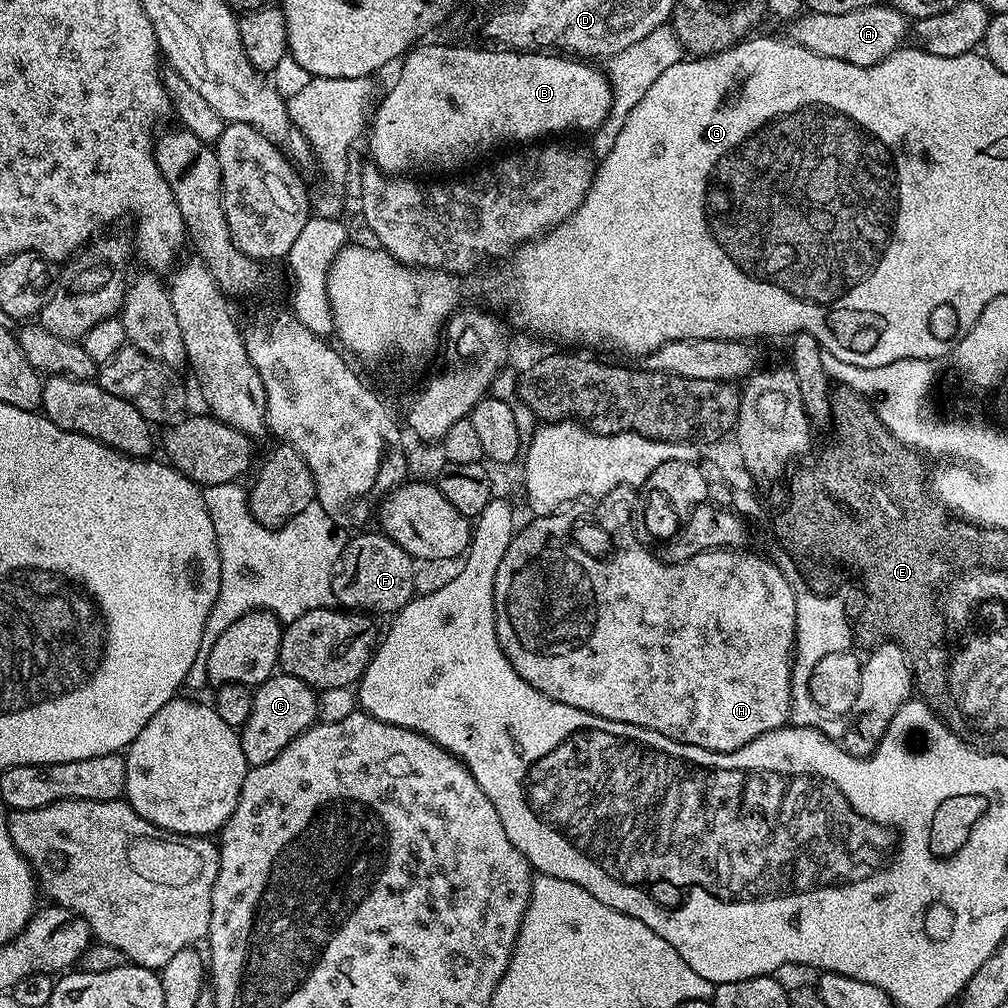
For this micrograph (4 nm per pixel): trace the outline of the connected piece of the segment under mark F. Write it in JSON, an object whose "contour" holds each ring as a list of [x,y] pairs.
{"contour":[[[361,531],[347,541],[335,568],[332,569],[332,588],[335,603],[344,610],[355,610],[365,614],[388,612],[395,614],[405,608],[417,595],[417,561],[412,559],[402,546],[379,531]]]}

